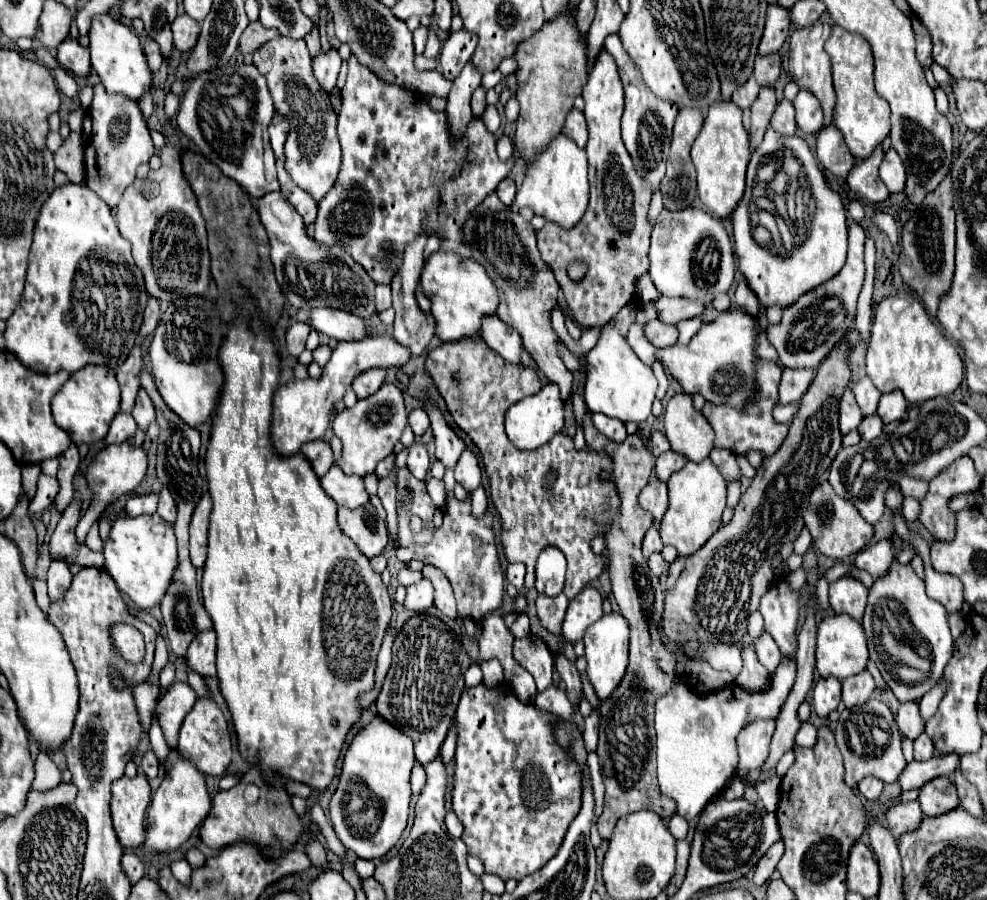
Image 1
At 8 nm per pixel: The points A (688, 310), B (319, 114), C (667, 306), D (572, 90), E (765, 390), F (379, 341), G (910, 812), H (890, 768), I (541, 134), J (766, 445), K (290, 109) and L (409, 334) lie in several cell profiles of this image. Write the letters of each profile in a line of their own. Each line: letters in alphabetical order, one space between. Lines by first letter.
A C
B K
D I
E J
F
G
H
L

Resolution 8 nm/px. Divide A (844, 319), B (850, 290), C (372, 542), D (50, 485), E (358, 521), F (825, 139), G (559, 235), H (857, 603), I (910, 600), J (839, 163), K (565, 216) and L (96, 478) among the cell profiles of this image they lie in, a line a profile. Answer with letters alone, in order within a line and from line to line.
A B
C E
D
F J
G
H
I
K
L

